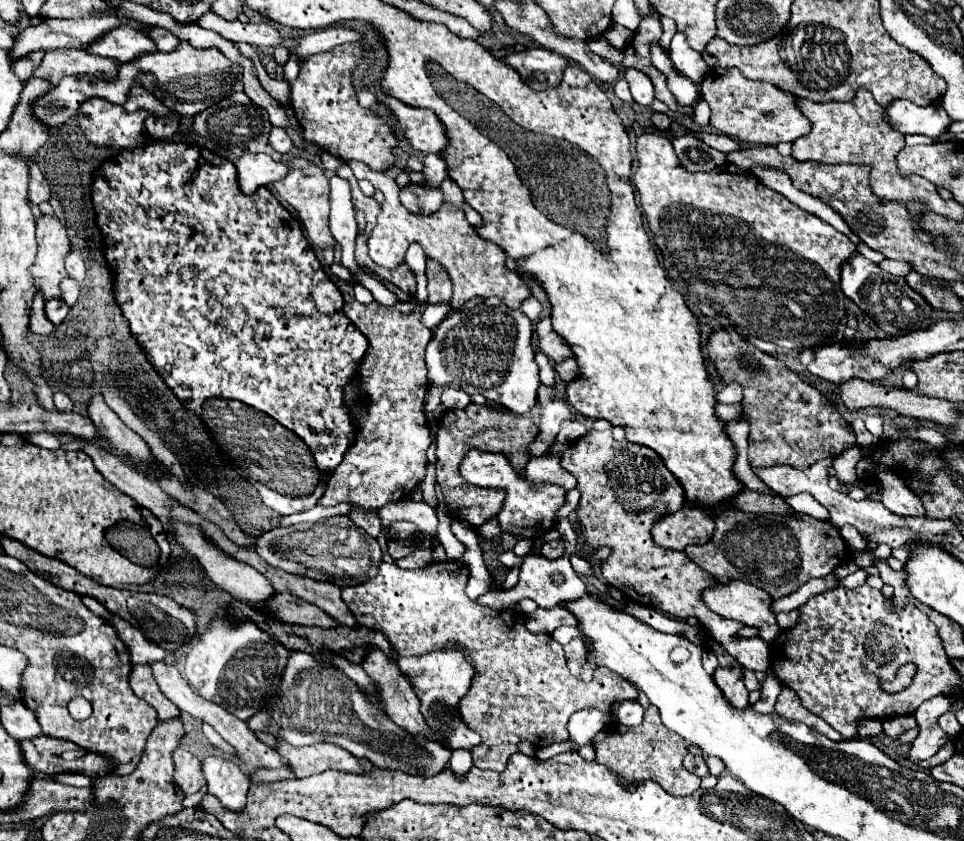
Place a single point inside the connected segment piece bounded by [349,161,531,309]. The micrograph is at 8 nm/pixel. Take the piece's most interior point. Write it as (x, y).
(476, 266)

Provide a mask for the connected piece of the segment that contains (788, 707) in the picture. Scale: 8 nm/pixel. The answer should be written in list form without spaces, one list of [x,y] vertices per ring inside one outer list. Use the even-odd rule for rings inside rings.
[[[781,685],[781,693],[777,697],[777,705],[775,705],[775,713],[785,717],[785,719],[793,719],[793,721],[801,721],[811,729],[817,729],[819,733],[823,733],[825,737],[833,739],[833,741],[841,741],[841,733],[837,733],[831,725],[827,725],[821,717],[813,715],[811,711],[807,711],[801,705],[801,699],[797,697],[797,693],[793,689],[787,689],[787,685]]]

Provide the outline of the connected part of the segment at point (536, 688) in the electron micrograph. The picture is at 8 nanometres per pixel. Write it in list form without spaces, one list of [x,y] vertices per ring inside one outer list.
[[[383,561],[375,579],[355,587],[345,587],[341,597],[351,613],[355,613],[359,625],[381,631],[397,655],[425,655],[429,651],[441,649],[447,641],[457,641],[467,649],[467,657],[479,671],[471,681],[471,689],[459,703],[459,713],[463,721],[467,721],[467,727],[481,735],[481,743],[477,747],[479,769],[503,771],[507,759],[519,749],[519,743],[523,741],[529,741],[535,747],[567,741],[567,721],[575,711],[583,707],[595,707],[603,713],[609,713],[615,703],[621,703],[623,699],[637,699],[637,689],[633,685],[627,685],[627,681],[621,677],[615,677],[615,673],[609,669],[597,669],[597,681],[589,683],[573,677],[567,669],[563,647],[551,635],[527,633],[527,627],[523,625],[523,621],[527,621],[525,613],[515,613],[515,609],[497,611],[471,601],[465,595],[467,575],[469,569],[461,561],[433,563],[429,567],[413,571],[405,571],[393,563]]]

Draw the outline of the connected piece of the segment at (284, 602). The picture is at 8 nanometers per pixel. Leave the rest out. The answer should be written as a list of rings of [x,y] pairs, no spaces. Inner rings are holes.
[[[279,593],[271,601],[267,601],[267,611],[271,611],[275,617],[279,617],[285,623],[295,625],[309,625],[309,627],[337,627],[327,613],[323,613],[319,607],[291,595],[291,593]]]

